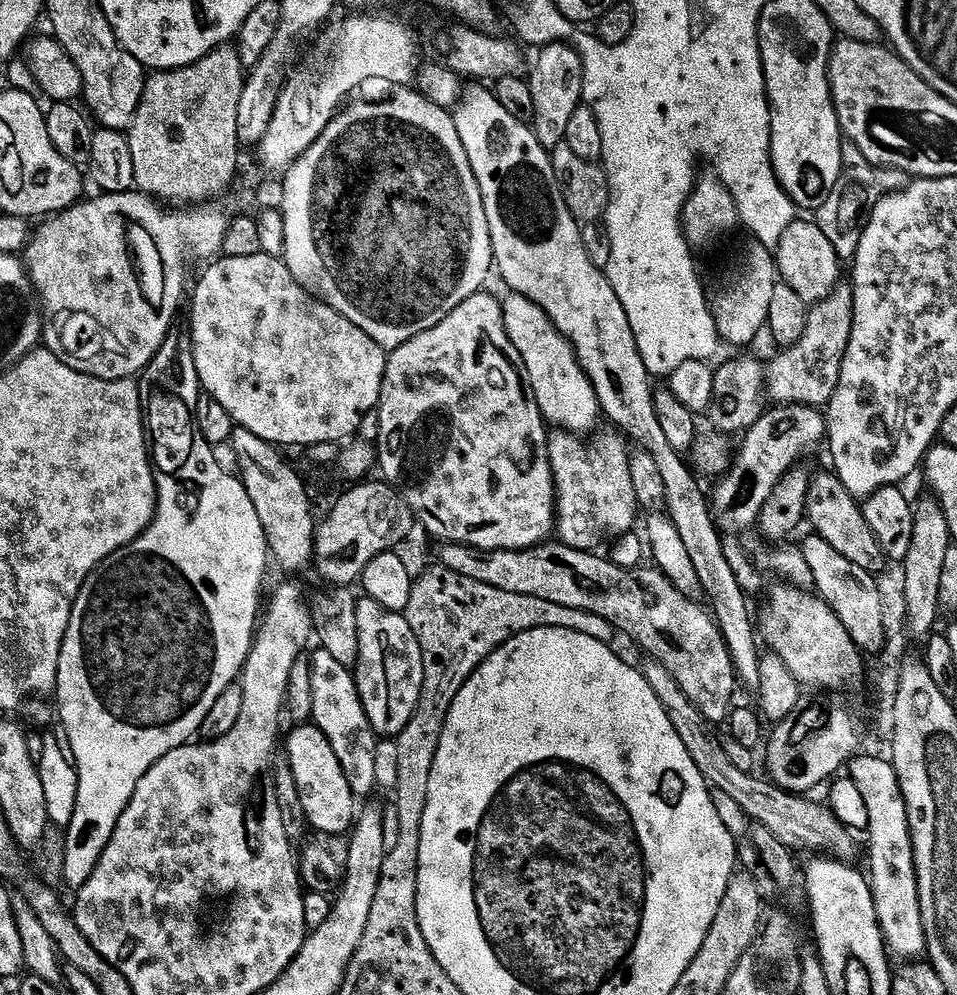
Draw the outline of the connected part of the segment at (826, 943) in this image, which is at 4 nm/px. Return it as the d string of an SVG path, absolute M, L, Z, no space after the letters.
M812 858L808 869L802 872L802 888L808 891L808 904L812 907L812 928L816 931L818 959L824 965L825 978L830 979L832 972L884 972L884 976L893 976L894 968L890 963L888 949L884 946L884 936L880 932L880 923L876 917L876 907L872 897L872 885L865 873L851 868L848 862L840 858Z

